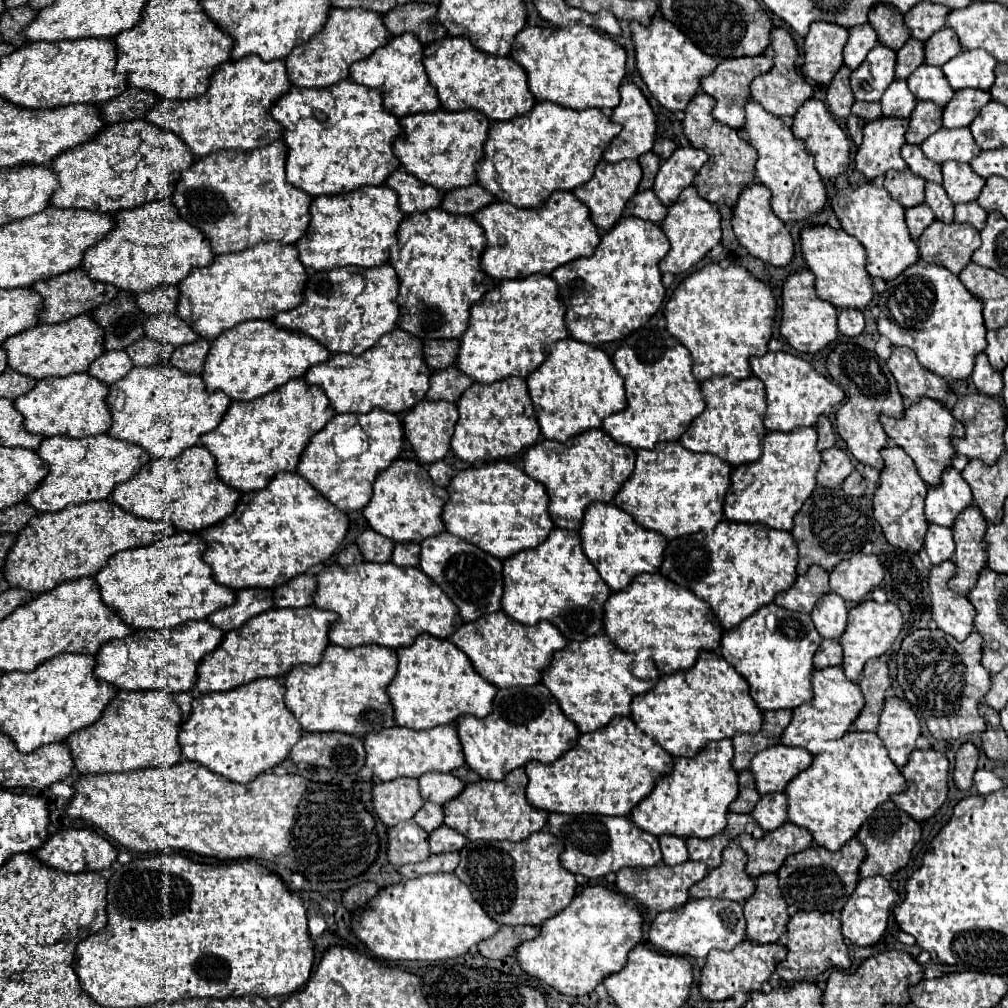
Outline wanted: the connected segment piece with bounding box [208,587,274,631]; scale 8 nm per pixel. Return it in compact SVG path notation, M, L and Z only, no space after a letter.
M262 587L240 589L236 593L236 603L226 609L214 611L208 617L208 621L224 631L230 631L230 629L242 627L248 619L252 619L254 615L260 615L272 607L274 607L274 597L272 597L270 589L262 589Z

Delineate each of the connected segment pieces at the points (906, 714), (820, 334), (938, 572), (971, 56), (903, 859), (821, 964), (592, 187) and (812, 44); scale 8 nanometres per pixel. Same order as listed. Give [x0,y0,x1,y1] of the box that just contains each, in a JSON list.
[[876,697,920,767],[780,269,838,353],[930,561,974,641],[942,51,998,89],[858,801,922,877],[776,913,852,981],[572,159,642,233],[802,23,848,85]]

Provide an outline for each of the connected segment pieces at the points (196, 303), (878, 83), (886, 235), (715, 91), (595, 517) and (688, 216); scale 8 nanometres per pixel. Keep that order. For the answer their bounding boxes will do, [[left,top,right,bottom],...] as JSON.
[[176,243,308,339],[850,43,896,101],[832,183,920,281],[702,55,774,129],[580,503,668,591],[660,187,722,275]]

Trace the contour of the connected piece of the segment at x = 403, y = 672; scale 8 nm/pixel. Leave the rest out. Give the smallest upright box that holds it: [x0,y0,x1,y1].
[388,635,498,731]

